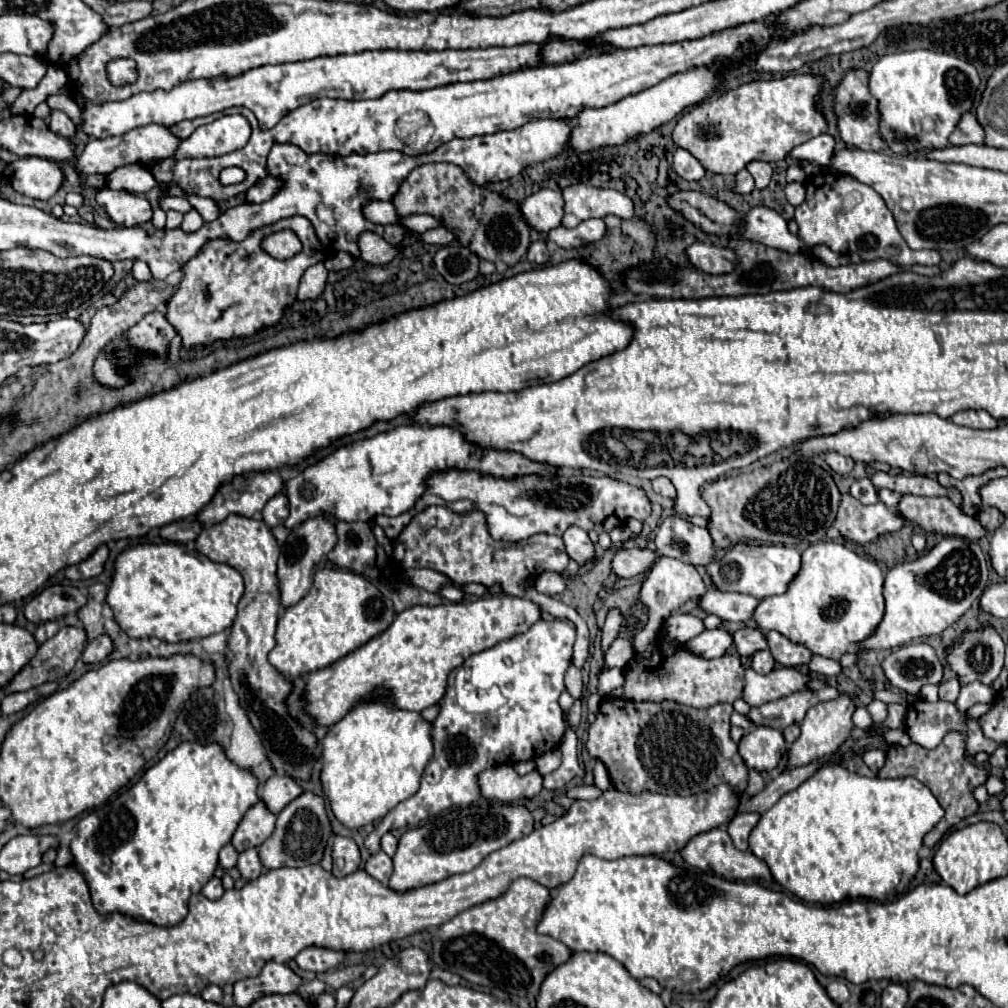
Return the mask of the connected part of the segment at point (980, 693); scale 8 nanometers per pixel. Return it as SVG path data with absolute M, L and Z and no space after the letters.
M971 682L971 684L967 684L967 686L961 688L961 694L959 694L955 706L957 706L959 712L965 712L973 704L977 704L977 702L985 702L987 704L993 698L995 698L995 690L991 686L985 686L981 682Z

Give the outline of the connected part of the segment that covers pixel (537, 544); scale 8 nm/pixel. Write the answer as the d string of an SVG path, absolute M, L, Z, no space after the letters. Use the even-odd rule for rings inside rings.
M429 506L427 510L415 514L415 518L403 528L399 538L393 540L393 556L403 568L431 568L445 576L449 576L455 584L469 584L479 582L485 586L503 586L505 594L527 598L541 606L551 616L567 618L577 626L579 644L573 648L573 664L583 666L589 656L589 630L585 620L567 604L543 596L531 586L525 586L531 578L543 572L563 572L569 564L569 556L565 554L563 540L551 534L537 534L527 538L525 542L509 544L509 542L495 542L485 526L485 518L481 512L473 510L469 514L455 514L445 506Z

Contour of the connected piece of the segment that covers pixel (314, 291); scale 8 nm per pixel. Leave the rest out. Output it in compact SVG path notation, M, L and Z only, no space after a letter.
M317 262L315 266L309 266L303 272L303 278L299 282L299 292L297 298L299 300L313 300L317 298L327 282L327 268L323 266L323 262Z

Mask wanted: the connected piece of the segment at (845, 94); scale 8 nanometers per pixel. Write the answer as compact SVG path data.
M863 70L847 72L835 90L837 126L845 144L861 150L875 150L875 152L885 150L885 142L879 136L879 110L875 106L877 106L877 100L869 94L869 88L867 88L867 72Z

